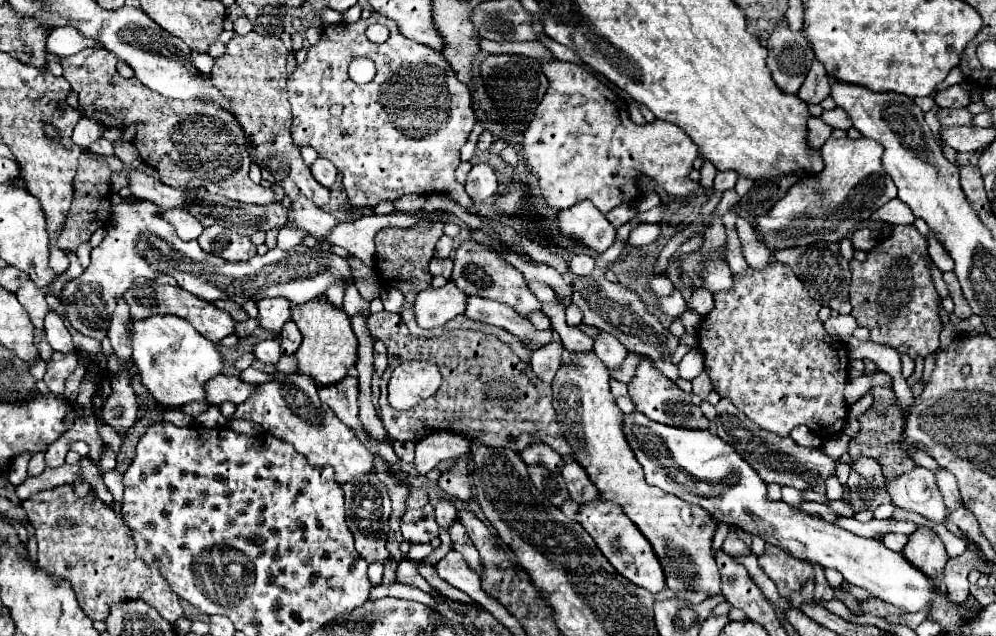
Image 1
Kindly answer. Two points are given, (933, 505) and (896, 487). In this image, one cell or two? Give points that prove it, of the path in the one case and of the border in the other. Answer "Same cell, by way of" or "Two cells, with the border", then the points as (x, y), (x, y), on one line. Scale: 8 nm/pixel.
Same cell, by way of (913, 505)

